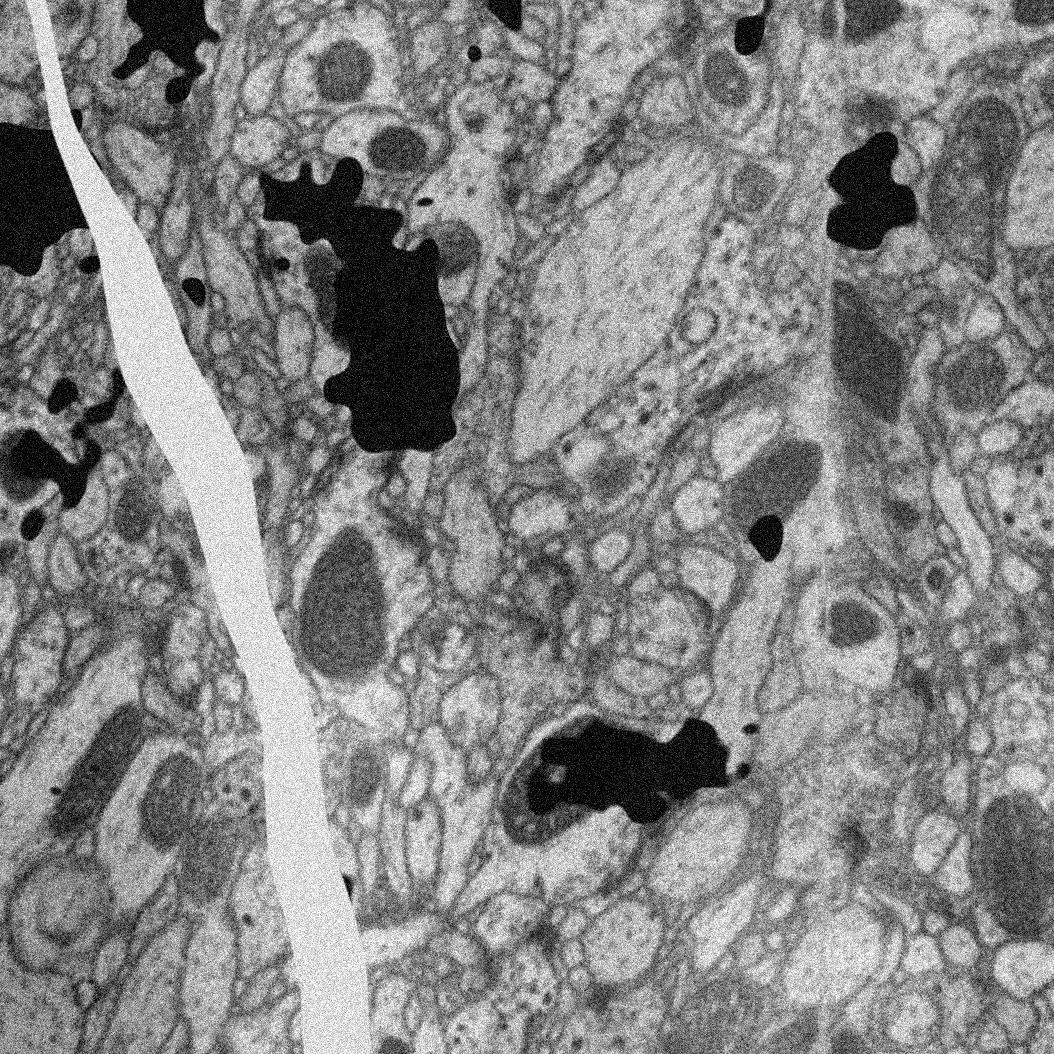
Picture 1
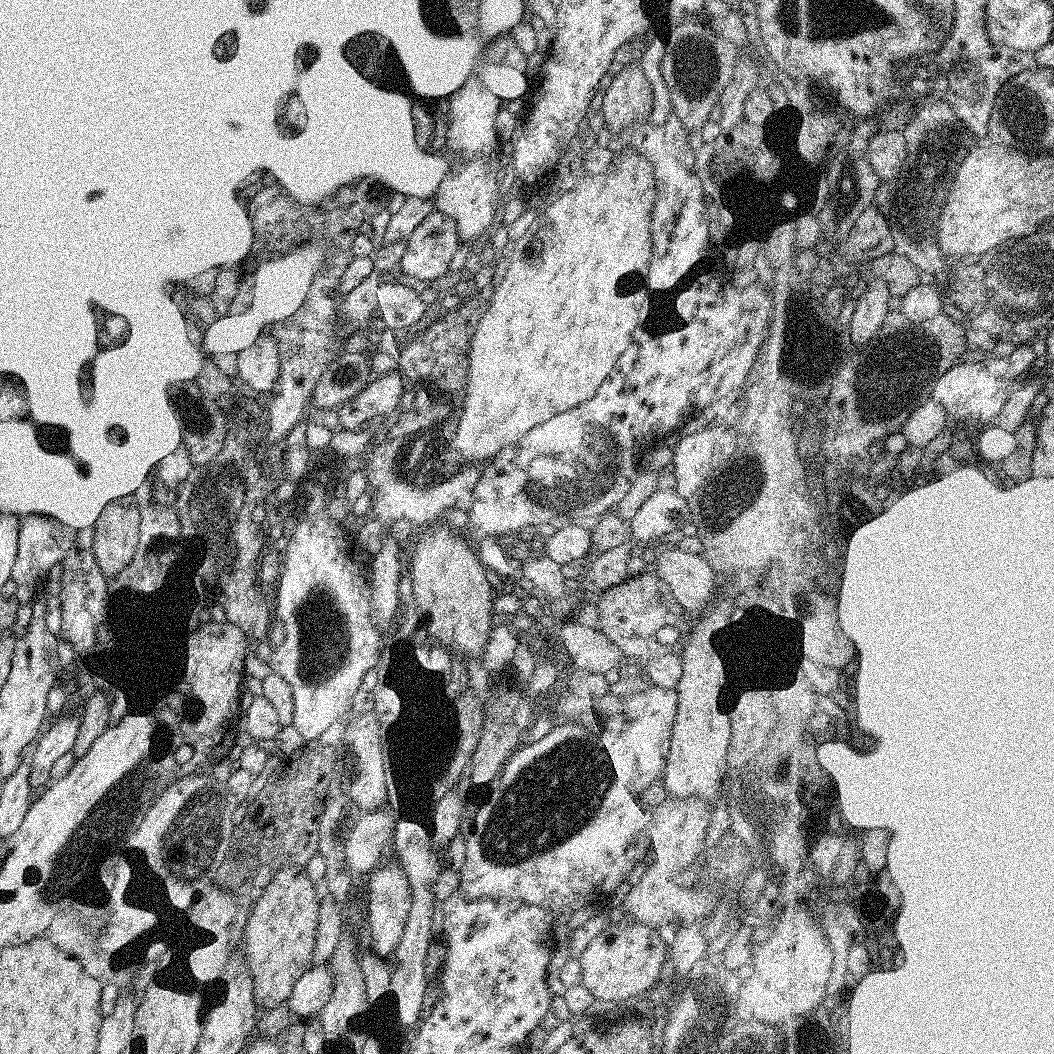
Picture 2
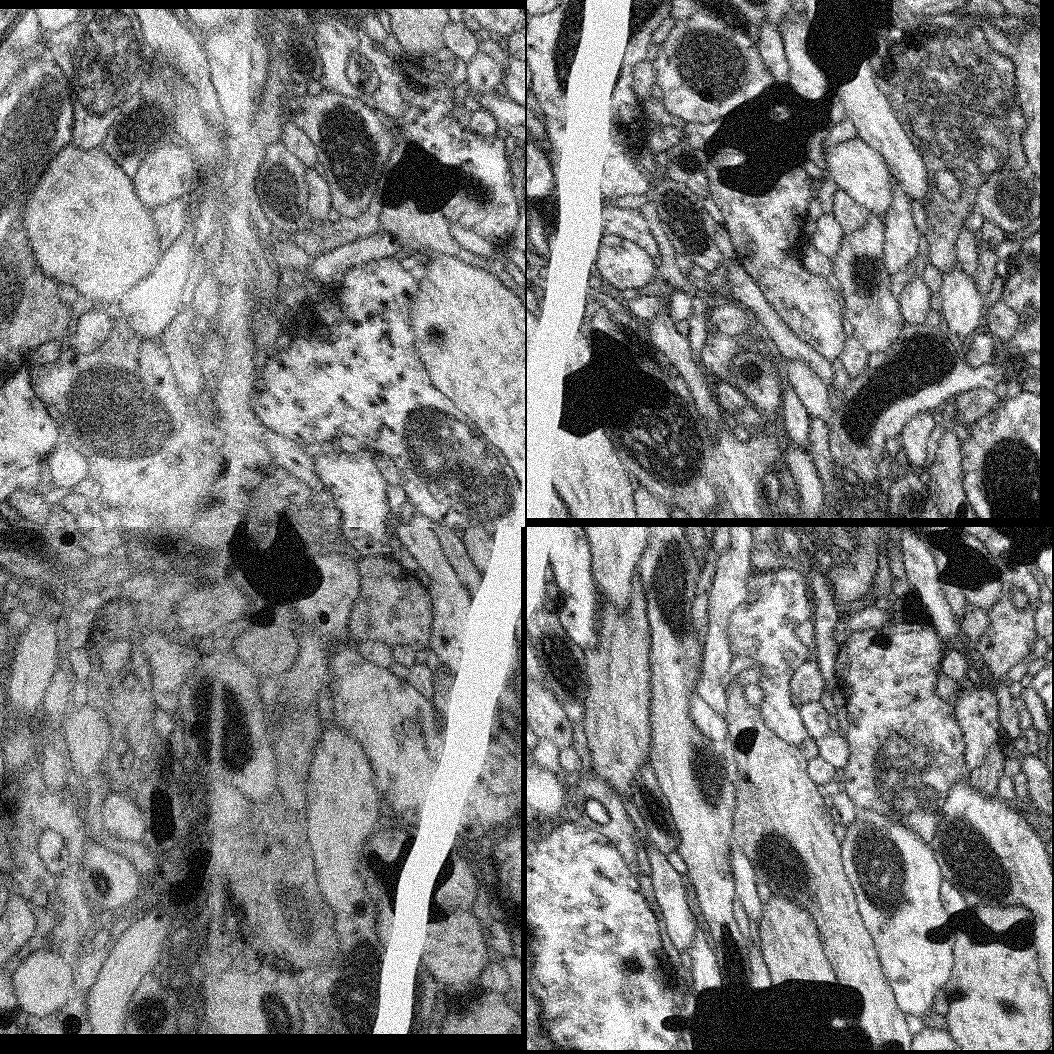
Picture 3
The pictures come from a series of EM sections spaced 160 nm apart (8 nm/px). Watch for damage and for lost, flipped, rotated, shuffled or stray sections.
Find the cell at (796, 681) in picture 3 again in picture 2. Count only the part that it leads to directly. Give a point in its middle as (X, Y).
(274, 687)

